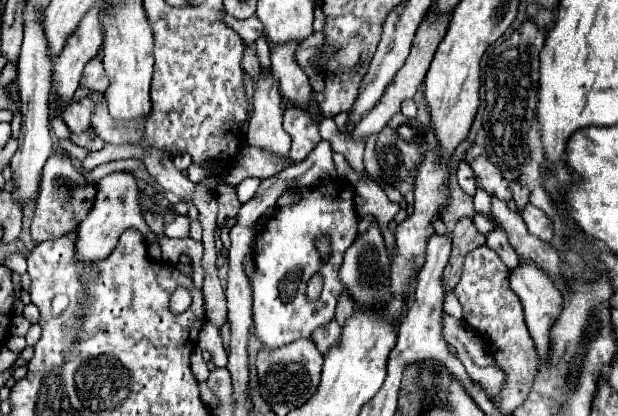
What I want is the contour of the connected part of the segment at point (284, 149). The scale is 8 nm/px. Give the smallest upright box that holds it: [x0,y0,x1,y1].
[241,44,291,156]

